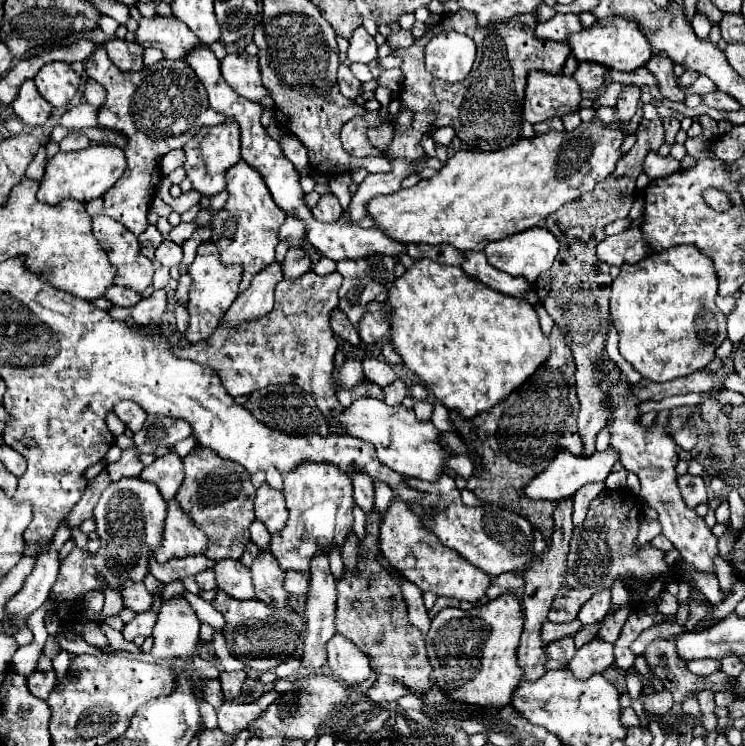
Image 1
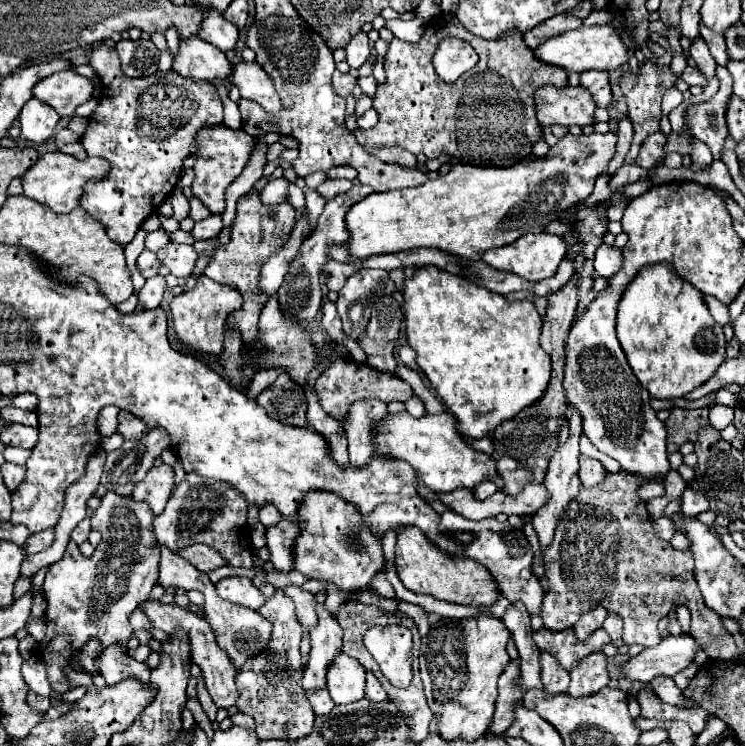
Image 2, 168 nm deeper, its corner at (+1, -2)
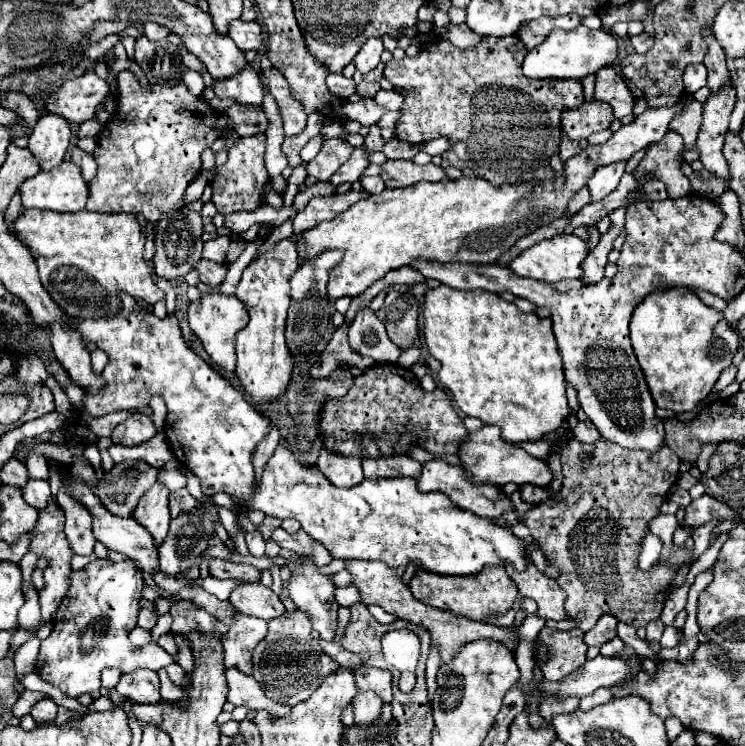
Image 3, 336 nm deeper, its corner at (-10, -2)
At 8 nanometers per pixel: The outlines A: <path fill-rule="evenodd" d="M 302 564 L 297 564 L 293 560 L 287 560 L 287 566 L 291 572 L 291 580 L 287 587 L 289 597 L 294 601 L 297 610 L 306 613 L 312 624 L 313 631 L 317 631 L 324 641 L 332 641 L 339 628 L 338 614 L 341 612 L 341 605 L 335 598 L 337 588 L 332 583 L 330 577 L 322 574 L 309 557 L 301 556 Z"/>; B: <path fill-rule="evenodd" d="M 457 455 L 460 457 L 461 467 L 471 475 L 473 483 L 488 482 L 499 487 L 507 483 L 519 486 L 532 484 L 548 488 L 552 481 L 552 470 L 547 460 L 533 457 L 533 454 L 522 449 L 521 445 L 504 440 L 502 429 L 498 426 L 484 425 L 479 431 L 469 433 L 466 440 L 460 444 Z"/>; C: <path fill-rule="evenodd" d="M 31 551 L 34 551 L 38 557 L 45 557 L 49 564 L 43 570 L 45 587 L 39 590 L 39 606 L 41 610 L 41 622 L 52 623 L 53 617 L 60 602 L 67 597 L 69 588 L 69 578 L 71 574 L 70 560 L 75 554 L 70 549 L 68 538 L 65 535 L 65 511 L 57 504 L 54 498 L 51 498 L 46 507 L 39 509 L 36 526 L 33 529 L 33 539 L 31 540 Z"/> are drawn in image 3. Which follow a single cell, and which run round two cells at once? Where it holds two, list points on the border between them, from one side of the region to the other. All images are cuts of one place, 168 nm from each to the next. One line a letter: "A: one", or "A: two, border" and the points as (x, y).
A: one
B: one
C: one

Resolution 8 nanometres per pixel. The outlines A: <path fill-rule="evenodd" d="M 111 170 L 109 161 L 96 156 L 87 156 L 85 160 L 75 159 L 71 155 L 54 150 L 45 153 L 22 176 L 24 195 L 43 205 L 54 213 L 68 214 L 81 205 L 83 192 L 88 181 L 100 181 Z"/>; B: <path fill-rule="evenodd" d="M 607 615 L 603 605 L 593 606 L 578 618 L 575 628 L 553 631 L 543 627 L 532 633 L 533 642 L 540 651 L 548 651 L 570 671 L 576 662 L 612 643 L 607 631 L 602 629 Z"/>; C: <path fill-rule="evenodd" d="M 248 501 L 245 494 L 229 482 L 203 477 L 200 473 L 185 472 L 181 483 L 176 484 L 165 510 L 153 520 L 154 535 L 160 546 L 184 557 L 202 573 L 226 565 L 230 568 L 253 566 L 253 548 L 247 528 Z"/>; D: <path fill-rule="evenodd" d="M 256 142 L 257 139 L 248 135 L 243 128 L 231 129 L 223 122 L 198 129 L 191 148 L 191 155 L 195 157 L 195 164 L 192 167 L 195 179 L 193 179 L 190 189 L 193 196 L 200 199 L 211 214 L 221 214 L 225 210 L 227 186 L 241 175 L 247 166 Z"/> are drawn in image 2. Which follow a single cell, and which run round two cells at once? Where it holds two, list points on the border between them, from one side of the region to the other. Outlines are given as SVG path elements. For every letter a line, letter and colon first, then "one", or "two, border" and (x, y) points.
A: one
B: two, border (574, 628), (575, 634), (580, 639), (585, 639), (593, 631), (601, 628)
C: two, border (172, 550), (201, 542), (208, 544), (226, 564)
D: one

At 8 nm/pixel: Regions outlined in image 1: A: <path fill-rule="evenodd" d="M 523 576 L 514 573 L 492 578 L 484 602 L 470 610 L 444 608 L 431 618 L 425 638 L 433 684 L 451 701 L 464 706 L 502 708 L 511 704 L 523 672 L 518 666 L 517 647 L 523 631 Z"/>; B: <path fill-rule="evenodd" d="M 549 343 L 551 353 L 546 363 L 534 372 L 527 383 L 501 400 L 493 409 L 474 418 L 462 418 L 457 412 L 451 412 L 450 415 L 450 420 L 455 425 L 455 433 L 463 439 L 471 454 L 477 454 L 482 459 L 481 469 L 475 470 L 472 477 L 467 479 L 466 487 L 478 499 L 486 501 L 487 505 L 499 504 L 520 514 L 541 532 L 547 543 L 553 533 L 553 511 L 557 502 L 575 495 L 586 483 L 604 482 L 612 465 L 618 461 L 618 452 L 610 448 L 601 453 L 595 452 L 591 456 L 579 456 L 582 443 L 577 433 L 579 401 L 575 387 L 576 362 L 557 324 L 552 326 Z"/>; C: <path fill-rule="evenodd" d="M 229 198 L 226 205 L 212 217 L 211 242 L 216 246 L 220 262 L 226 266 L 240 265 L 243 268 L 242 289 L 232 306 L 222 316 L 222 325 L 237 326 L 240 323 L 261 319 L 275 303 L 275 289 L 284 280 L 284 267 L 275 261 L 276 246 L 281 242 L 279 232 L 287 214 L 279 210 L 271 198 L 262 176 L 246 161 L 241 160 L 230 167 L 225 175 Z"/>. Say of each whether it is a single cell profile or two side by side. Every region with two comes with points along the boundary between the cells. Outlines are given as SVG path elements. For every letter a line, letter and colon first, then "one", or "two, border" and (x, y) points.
A: two, border (484, 601), (496, 598), (501, 594), (510, 593), (521, 607)
B: two, border (578, 455), (562, 448), (521, 489), (524, 495), (533, 500), (556, 502)
C: two, border (274, 261), (262, 268), (251, 279), (245, 291)

